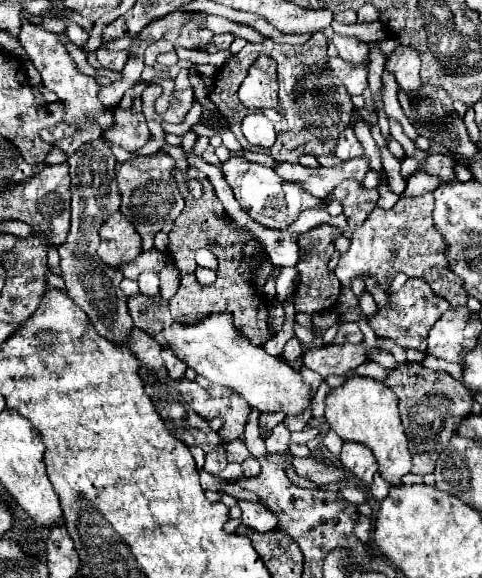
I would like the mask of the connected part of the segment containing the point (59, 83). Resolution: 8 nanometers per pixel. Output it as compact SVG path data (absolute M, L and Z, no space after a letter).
M23 21L21 33L19 33L19 43L23 45L27 57L33 61L35 69L41 73L45 89L57 93L57 97L63 101L63 109L65 109L63 121L75 125L77 131L83 129L83 125L89 125L91 121L95 121L101 129L107 129L107 125L111 125L113 113L103 113L103 109L99 109L99 97L97 97L97 93L99 93L101 87L97 85L97 81L93 77L83 75L75 67L75 63L69 59L63 43L57 39L55 33L49 33L45 29L35 27L33 23Z

